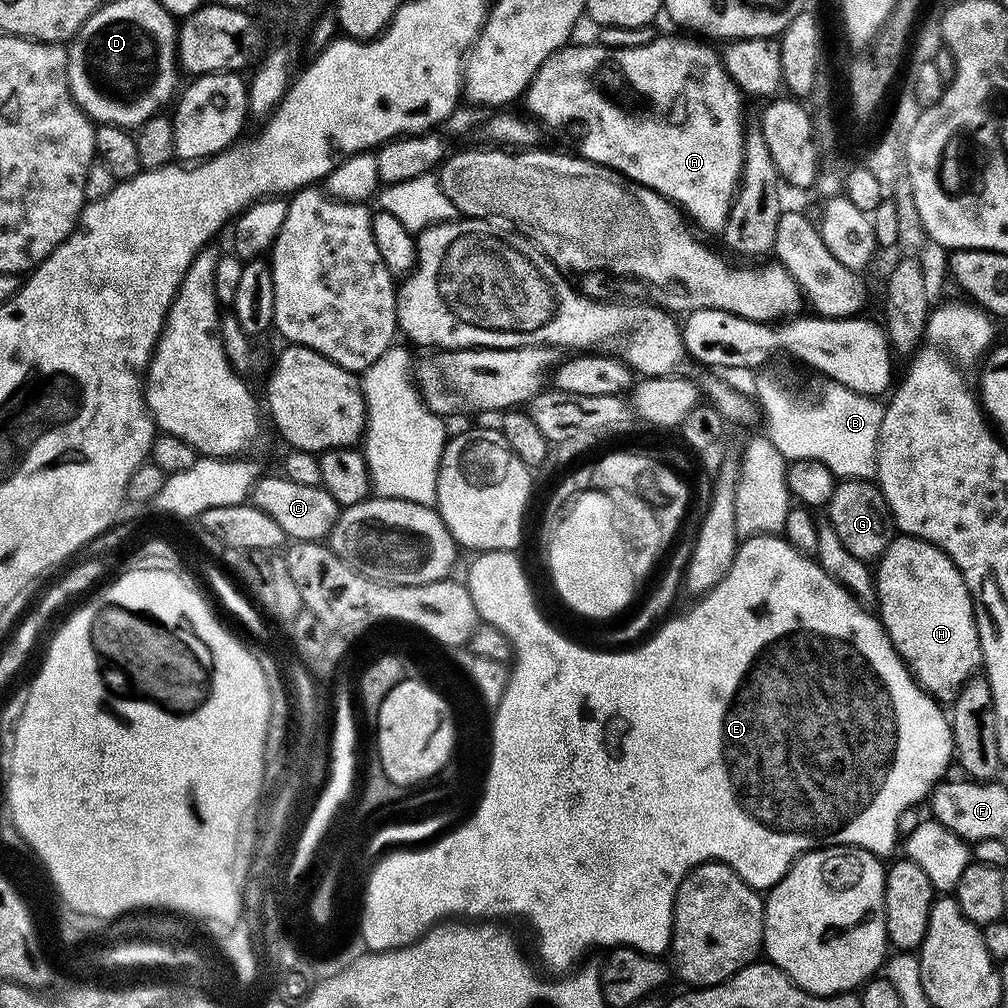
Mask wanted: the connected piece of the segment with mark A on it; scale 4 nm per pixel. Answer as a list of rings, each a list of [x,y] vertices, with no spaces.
[[[660,36],[649,44],[636,44],[633,48],[607,48],[604,44],[576,43],[560,48],[550,58],[546,58],[543,66],[536,71],[536,77],[530,82],[526,93],[526,101],[528,100],[529,110],[537,116],[535,119],[541,125],[544,123],[552,128],[564,128],[567,124],[573,124],[580,131],[578,152],[588,160],[589,165],[599,166],[601,169],[613,168],[614,171],[621,172],[626,179],[633,180],[633,185],[649,188],[651,191],[656,191],[658,195],[664,196],[670,203],[676,205],[696,228],[698,226],[704,232],[716,232],[727,220],[729,223],[733,215],[732,200],[735,199],[736,190],[740,186],[740,171],[744,165],[746,123],[744,124],[744,104],[740,101],[742,91],[725,68],[725,61],[720,56],[716,57],[714,49],[707,48],[704,45],[707,43],[699,39],[684,36]]]

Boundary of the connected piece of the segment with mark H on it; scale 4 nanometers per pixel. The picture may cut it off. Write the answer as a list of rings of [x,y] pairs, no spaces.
[[[896,534],[875,561],[874,579],[874,600],[880,603],[887,643],[929,696],[937,702],[952,702],[982,664],[972,593],[960,577],[956,563],[928,540]]]

